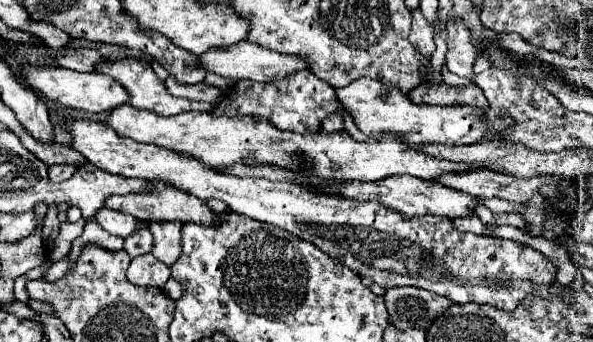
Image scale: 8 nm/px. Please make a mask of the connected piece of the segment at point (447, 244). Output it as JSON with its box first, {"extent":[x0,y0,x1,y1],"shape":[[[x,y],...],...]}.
{"extent":[60,119,558,311],"shape":[[[70,119],[60,127],[72,135],[70,147],[80,151],[98,169],[126,177],[164,179],[180,191],[188,191],[204,201],[212,197],[222,199],[234,213],[276,225],[304,241],[314,243],[318,249],[340,259],[340,263],[362,279],[378,283],[384,289],[414,285],[436,291],[454,303],[474,301],[512,311],[534,287],[552,283],[558,273],[558,267],[530,245],[462,233],[448,217],[432,213],[404,217],[374,201],[358,203],[332,195],[320,195],[290,181],[272,183],[266,179],[238,179],[234,175],[214,173],[208,165],[194,161],[188,155],[176,155],[164,147],[122,139],[104,123],[90,119]]]}

